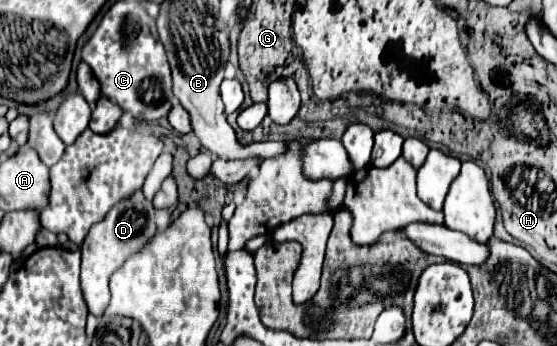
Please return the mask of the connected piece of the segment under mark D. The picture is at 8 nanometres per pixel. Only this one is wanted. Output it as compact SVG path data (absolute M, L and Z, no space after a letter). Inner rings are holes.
M136 191L132 199L124 199L108 211L108 215L90 227L90 233L86 235L82 243L82 291L88 305L88 311L96 317L104 315L104 309L110 301L110 289L108 279L110 275L136 251L144 247L144 243L156 235L156 223L154 223L154 205L144 197L142 191Z

